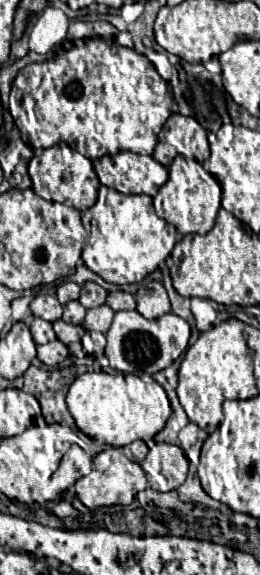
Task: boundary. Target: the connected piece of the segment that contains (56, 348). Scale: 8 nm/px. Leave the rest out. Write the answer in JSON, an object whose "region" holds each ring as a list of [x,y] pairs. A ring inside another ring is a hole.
{"region":[[[55,339],[54,342],[48,342],[44,346],[38,346],[38,358],[46,364],[46,366],[58,366],[60,362],[64,362],[68,358],[68,346],[62,344],[60,340]]]}

